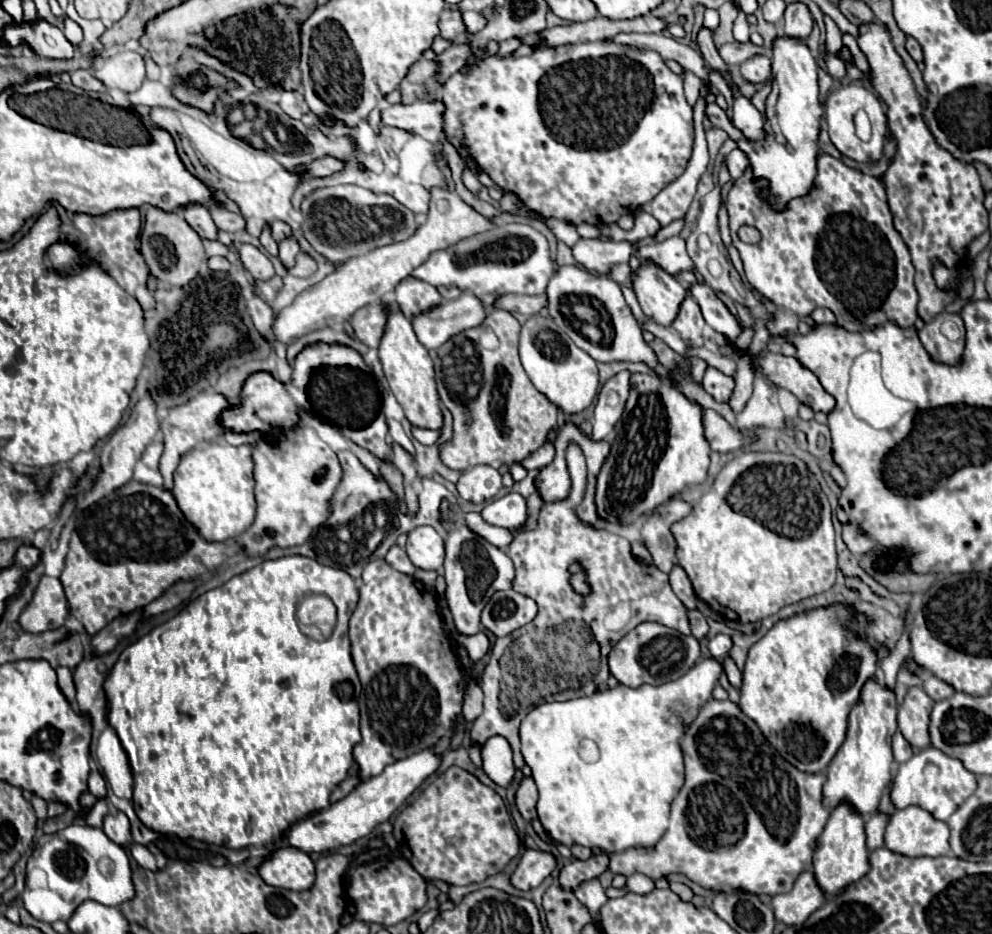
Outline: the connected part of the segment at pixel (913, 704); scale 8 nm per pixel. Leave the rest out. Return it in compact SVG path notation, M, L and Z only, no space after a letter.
M911 687L905 695L903 705L899 707L899 731L913 747L931 747L927 725L933 703L935 701L929 699L929 695L921 687Z

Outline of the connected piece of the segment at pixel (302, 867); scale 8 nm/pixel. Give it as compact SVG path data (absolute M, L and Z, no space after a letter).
M285 847L285 849L277 849L259 867L259 875L267 885L291 889L291 891L305 891L313 887L315 863L303 851Z

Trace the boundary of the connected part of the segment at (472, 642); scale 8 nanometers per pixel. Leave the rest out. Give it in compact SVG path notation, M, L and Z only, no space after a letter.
M479 631L477 635L461 635L461 633L453 633L453 639L469 653L469 657L473 661L479 661L485 657L487 649L489 649L489 639L483 631Z

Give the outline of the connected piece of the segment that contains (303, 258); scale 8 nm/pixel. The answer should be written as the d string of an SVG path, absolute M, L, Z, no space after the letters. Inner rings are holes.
M299 253L297 263L295 263L295 267L289 273L293 273L295 277L311 277L315 271L317 271L317 263L309 255Z

